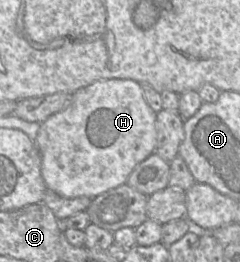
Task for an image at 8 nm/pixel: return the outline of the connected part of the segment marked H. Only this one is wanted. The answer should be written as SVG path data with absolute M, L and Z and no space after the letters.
M106 79L95 81L87 87L81 88L72 95L71 101L61 111L53 114L41 123L37 133L35 143L41 156L41 174L46 187L65 198L83 196L95 198L110 189L125 184L134 168L155 152L157 145L156 115L157 113L149 106L143 96L142 85L137 81L130 79Z

